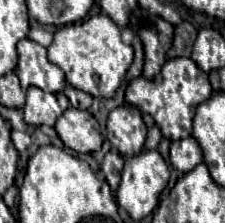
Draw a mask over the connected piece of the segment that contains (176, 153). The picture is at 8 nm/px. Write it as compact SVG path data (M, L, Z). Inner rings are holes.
M188 136L184 140L176 140L170 146L170 162L180 172L190 172L194 166L202 162L202 150L196 138Z

